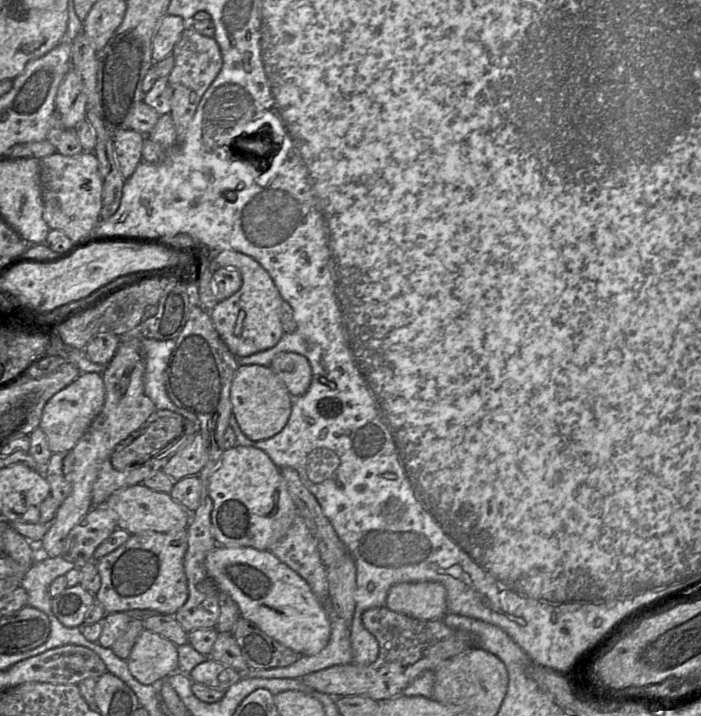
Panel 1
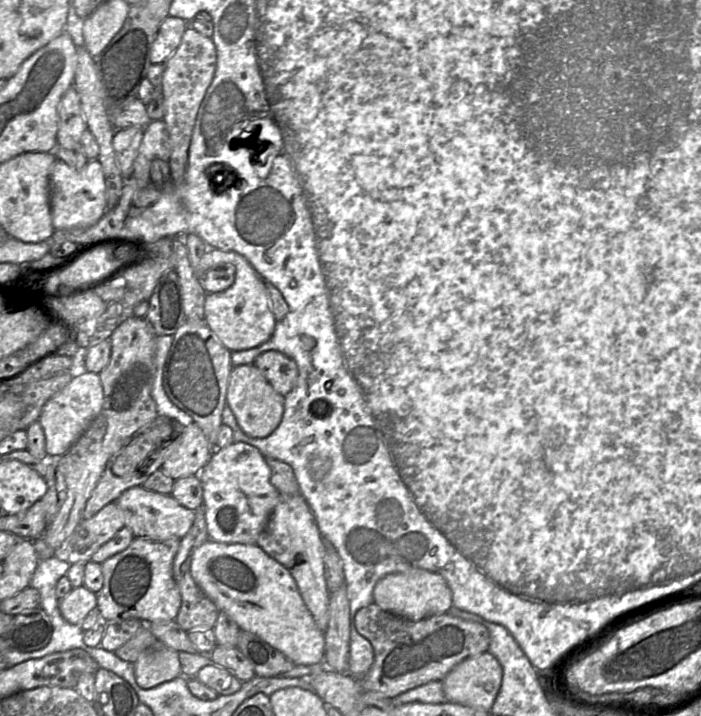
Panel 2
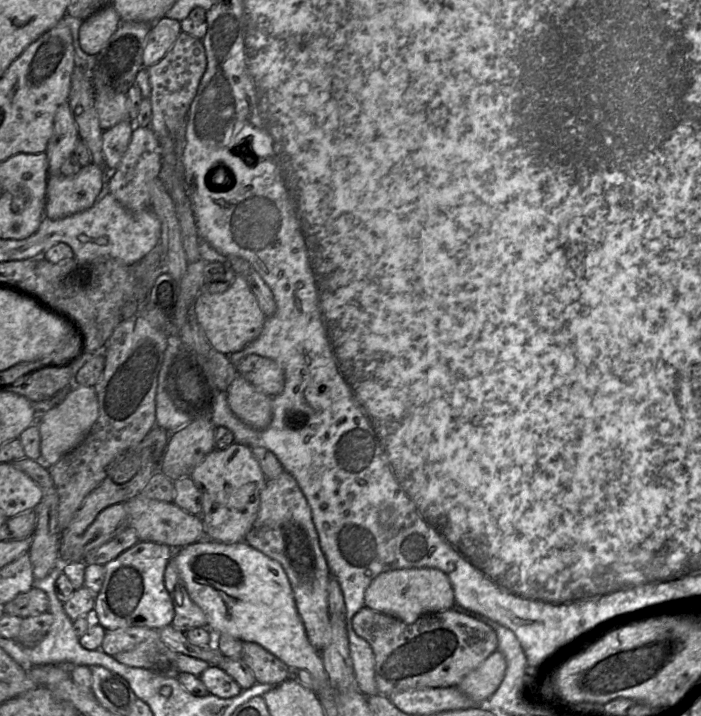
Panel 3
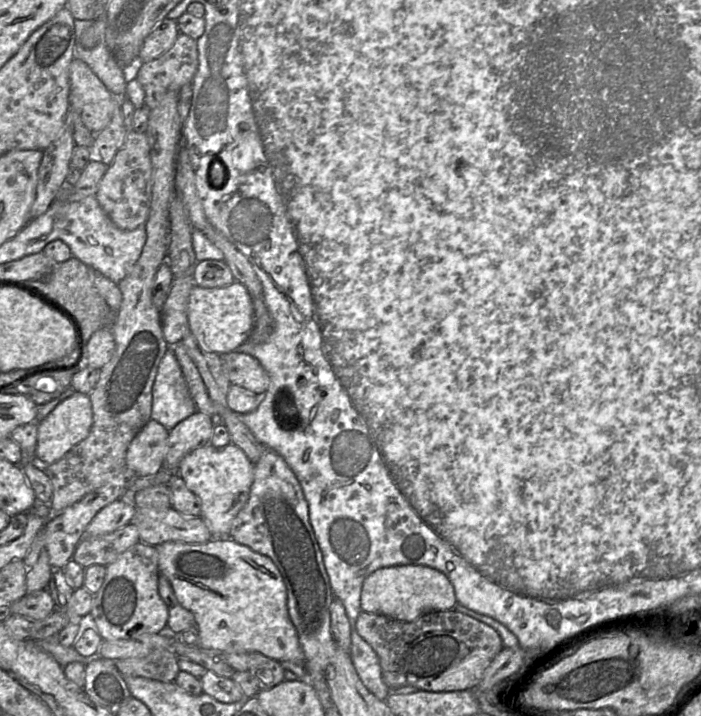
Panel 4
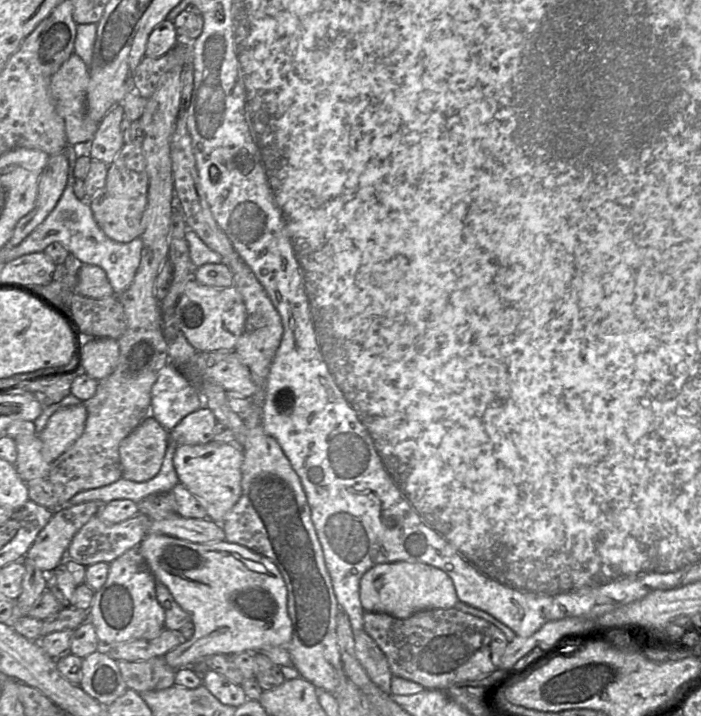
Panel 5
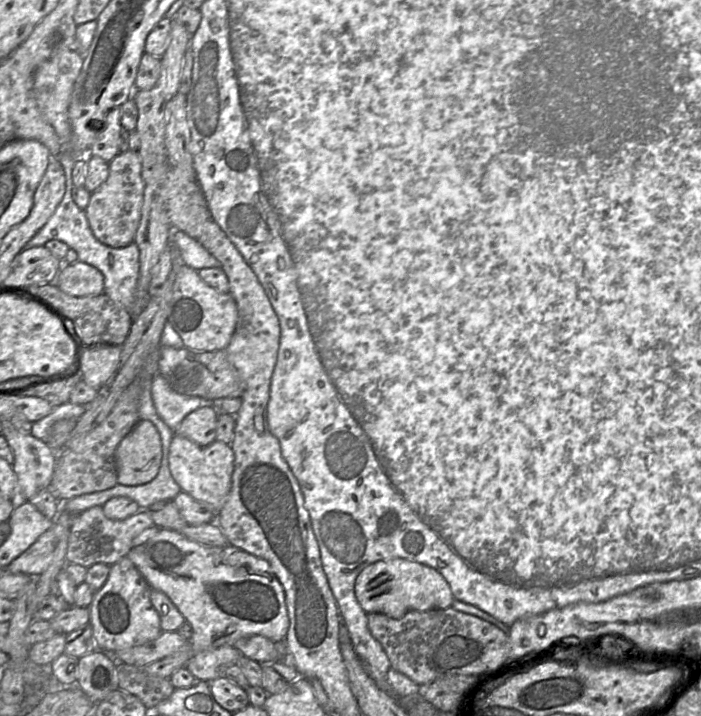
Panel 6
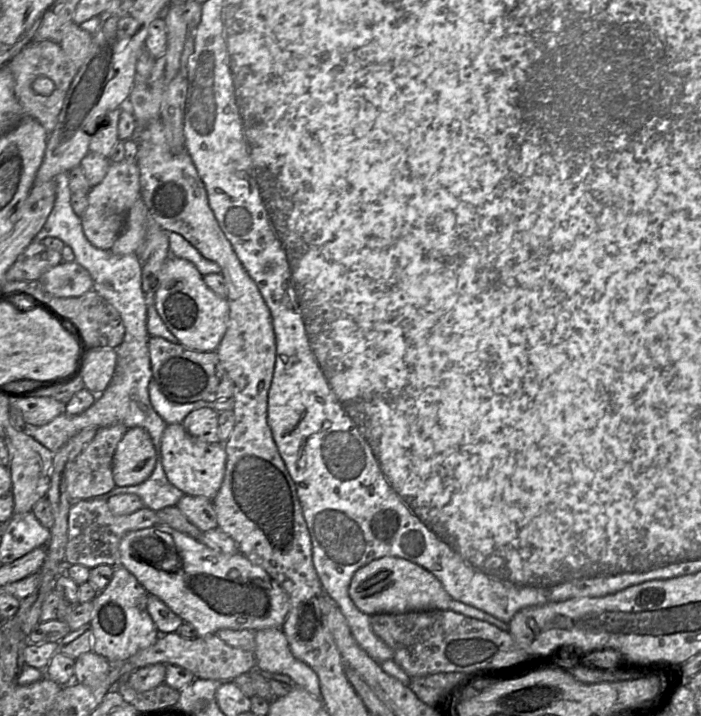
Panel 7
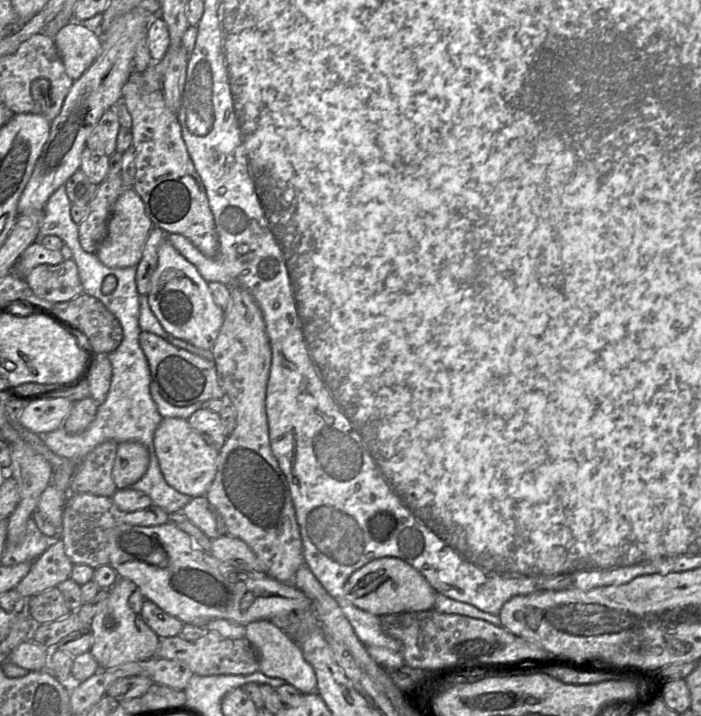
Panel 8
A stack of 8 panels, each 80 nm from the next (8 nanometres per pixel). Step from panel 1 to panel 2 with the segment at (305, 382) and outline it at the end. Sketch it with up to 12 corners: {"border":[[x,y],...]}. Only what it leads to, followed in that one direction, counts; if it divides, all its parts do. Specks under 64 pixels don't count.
{"border":[[268,351],[253,364],[280,395],[287,396],[298,368],[285,354]]}

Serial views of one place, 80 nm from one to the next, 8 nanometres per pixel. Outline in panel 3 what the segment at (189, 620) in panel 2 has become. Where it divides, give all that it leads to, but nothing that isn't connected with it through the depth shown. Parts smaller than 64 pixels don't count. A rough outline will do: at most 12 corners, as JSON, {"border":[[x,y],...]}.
{"border":[[174,557],[164,584],[173,601],[172,625],[186,632],[208,626],[187,592]]}

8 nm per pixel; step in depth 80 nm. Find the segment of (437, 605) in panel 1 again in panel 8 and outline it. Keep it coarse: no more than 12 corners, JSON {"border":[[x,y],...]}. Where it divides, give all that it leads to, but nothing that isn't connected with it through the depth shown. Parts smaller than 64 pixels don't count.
{"border":[[393,557],[354,572],[343,592],[378,617],[432,609],[437,592]]}

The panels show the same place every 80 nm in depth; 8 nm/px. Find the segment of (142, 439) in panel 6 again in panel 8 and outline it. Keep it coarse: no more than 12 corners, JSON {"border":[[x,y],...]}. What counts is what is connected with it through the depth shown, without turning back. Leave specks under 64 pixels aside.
{"border":[[139,442],[118,444],[112,477],[118,490],[138,482],[149,466]]}

